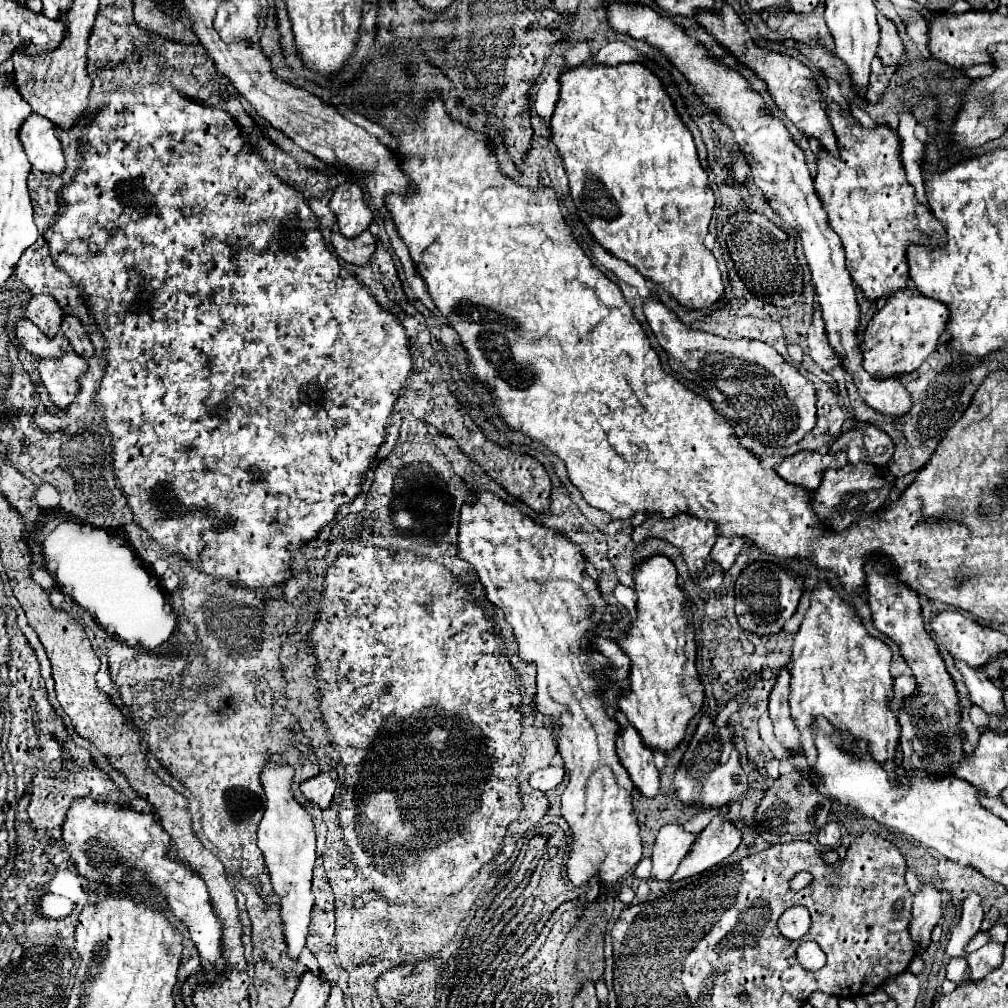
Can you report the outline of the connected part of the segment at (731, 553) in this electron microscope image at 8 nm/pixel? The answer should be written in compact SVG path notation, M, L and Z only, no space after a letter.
M718 537L716 539L716 545L712 547L710 557L712 557L712 561L716 561L720 565L722 573L726 573L734 565L734 559L738 557L742 545L744 545L744 541L740 537L732 537L732 539Z

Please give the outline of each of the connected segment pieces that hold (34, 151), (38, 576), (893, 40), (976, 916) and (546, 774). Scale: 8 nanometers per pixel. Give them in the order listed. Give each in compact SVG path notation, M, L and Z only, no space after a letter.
M32 113L20 129L20 141L36 171L52 175L60 175L64 171L66 163L62 143L58 141L56 129L48 119Z
M44 567L36 569L32 577L34 577L34 581L36 581L40 587L44 587L44 589L50 589L50 587L54 587L54 585L56 585L56 581L54 581L52 573L48 573L48 569L44 569Z
M878 15L880 25L880 45L878 45L878 57L884 67L896 67L902 69L908 63L908 57L904 55L904 45L898 37L898 31L892 21L888 21L884 15Z
M972 893L962 905L960 923L950 933L948 947L946 947L946 953L950 957L964 957L964 947L980 931L982 917L984 917L984 913L982 913L982 907L980 907L980 897L976 893Z
M564 765L562 767L546 767L546 769L538 769L536 773L532 773L530 785L540 791L550 791L556 785L560 785L562 779L564 779Z

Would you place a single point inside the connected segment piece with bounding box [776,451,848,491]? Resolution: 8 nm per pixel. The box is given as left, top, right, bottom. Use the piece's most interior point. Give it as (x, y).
(805, 468)

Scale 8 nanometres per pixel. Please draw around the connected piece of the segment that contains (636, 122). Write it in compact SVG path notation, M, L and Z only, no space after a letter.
M594 63L590 67L580 65L578 69L568 69L560 75L560 101L556 103L556 109L554 109L554 115L550 121L550 129L552 129L552 143L554 143L554 147L562 159L562 165L566 169L568 179L570 179L570 191L574 197L574 205L584 215L584 225L588 227L592 237L608 253L612 253L614 257L632 265L644 279L648 279L656 285L662 285L662 289L670 295L670 299L680 303L686 311L696 311L696 309L710 307L710 305L718 303L724 297L724 283L720 279L720 269L718 269L716 257L704 245L704 237L708 233L708 225L710 225L712 209L714 209L714 193L708 185L706 171L700 167L692 133L684 127L678 113L674 111L672 101L666 95L660 79L640 63L622 63L618 67L604 67L604 65Z

